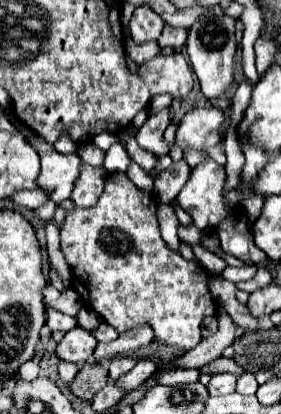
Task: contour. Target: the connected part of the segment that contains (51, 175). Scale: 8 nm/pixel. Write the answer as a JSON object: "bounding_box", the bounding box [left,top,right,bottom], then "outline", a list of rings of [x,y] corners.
{"bounding_box":[16,119,82,203],"outline":[[[16,119],[16,127],[30,141],[30,145],[34,145],[34,149],[40,153],[42,171],[38,177],[38,187],[46,189],[54,203],[68,199],[80,175],[80,165],[82,165],[80,155],[78,153],[70,153],[70,155],[58,153],[42,135],[34,133],[20,119]]]}

